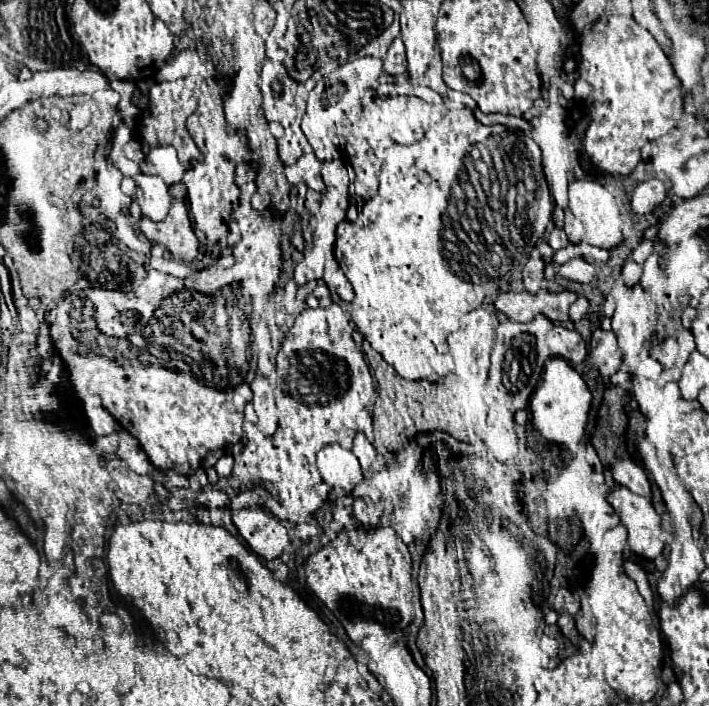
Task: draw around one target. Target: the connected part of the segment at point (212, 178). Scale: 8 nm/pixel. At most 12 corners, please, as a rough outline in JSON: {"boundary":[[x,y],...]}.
{"boundary":[[234,165],[184,173],[188,215],[210,243],[240,203]]}

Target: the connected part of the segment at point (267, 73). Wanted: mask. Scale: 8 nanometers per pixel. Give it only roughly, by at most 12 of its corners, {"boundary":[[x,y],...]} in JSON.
{"boundary":[[278,61],[260,69],[260,103],[268,123],[296,119],[296,83]]}

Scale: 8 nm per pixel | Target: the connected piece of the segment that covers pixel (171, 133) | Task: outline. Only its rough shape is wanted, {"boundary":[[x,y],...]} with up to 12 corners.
{"boundary":[[180,81],[154,83],[148,113],[158,117],[158,141],[180,161],[202,161],[196,145],[180,145],[198,89]]}

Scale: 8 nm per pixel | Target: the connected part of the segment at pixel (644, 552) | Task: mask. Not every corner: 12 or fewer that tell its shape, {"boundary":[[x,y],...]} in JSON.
{"boundary":[[616,487],[608,501],[644,559],[664,555],[668,533],[648,497]]}

